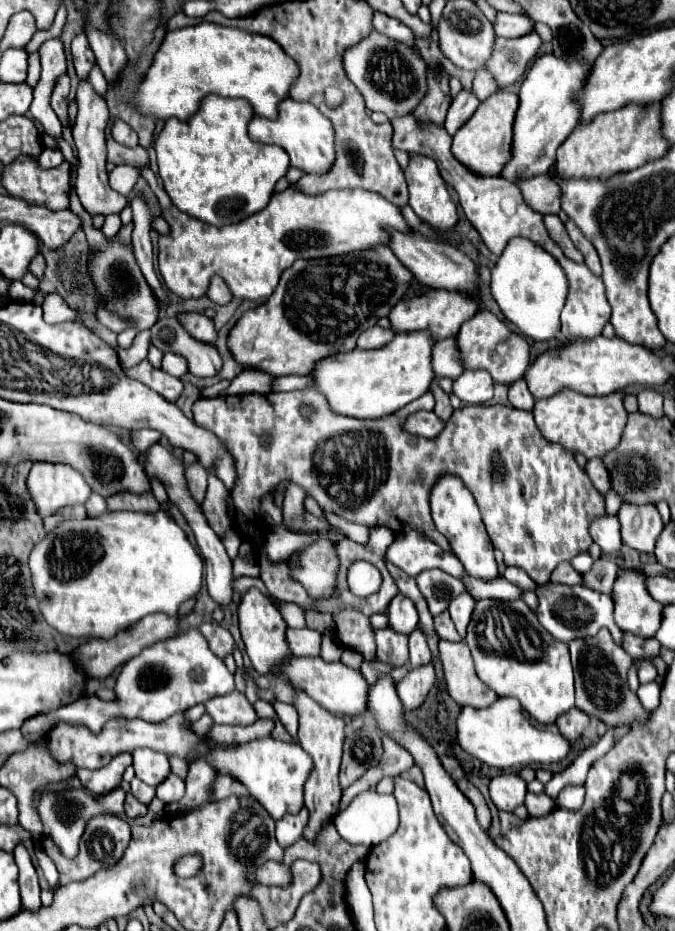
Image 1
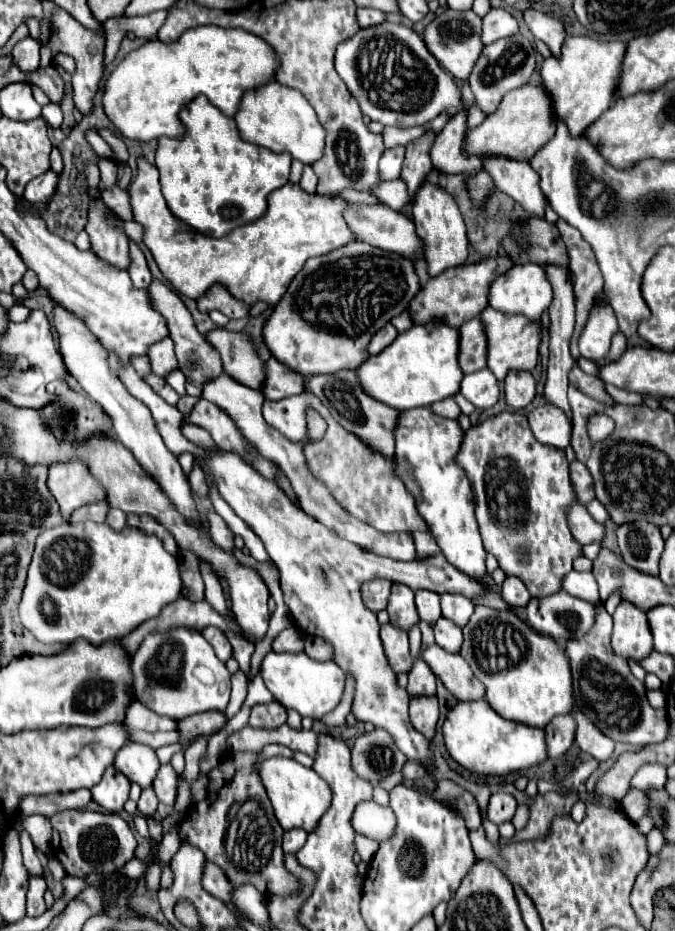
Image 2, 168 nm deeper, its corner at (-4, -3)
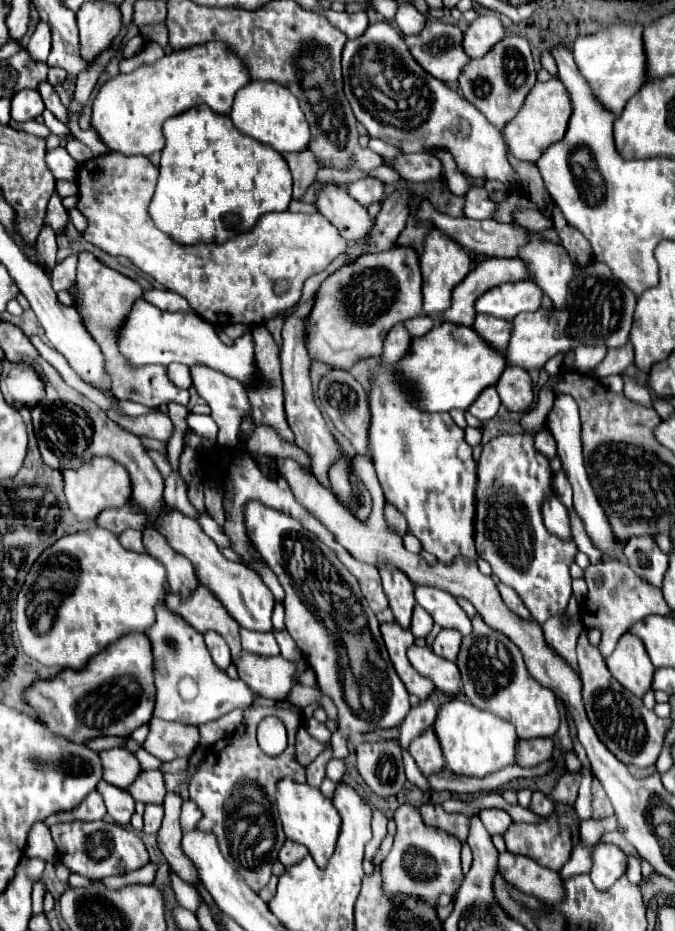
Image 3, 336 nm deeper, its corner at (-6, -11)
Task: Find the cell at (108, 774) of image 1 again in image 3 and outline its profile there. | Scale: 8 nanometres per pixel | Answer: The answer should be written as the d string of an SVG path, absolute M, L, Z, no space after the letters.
M104 779L96 787L104 799L104 805L108 809L108 815L118 823L118 825L128 825L130 817L134 813L134 799L126 789L114 787L106 783Z

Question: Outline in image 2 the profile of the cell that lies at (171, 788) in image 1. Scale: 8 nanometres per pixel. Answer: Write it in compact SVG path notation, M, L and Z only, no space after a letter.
M162 765L158 769L158 775L152 783L154 791L156 791L156 797L160 803L164 805L174 805L174 799L176 799L176 771L172 769L172 765Z

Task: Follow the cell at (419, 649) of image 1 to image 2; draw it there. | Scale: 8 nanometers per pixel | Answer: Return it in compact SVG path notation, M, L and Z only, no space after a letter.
M416 661L412 671L408 673L408 695L410 697L434 697L436 695L436 677L432 675L432 671L428 671L428 667L424 665L424 661Z

